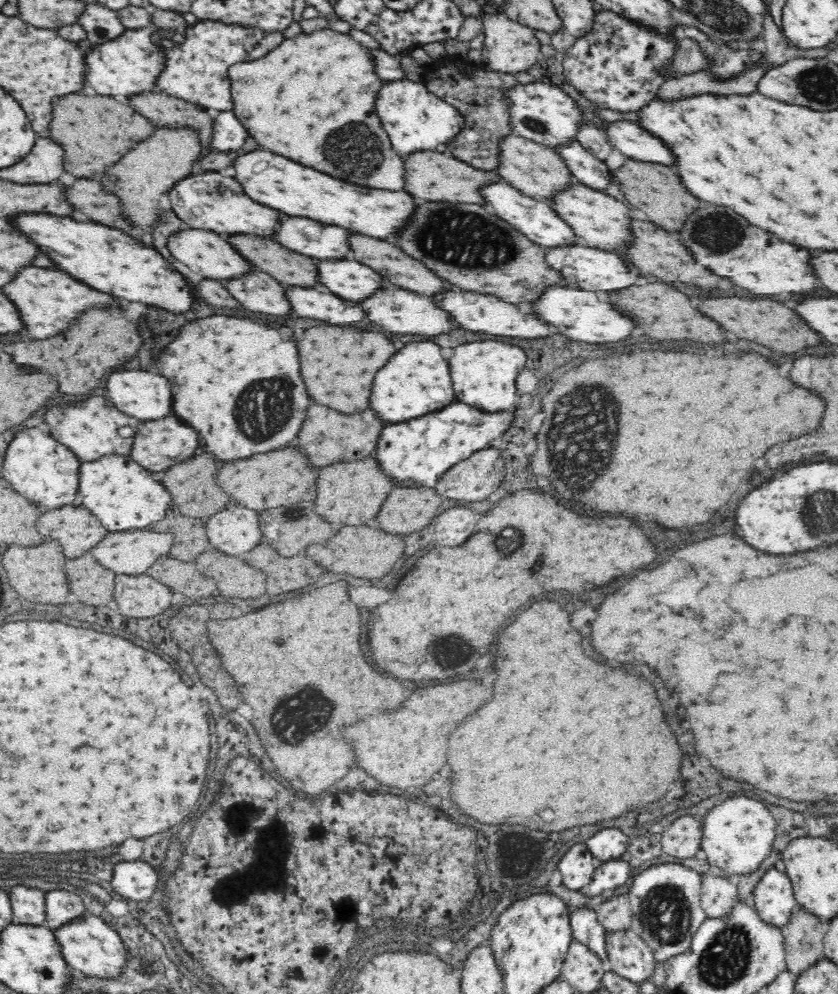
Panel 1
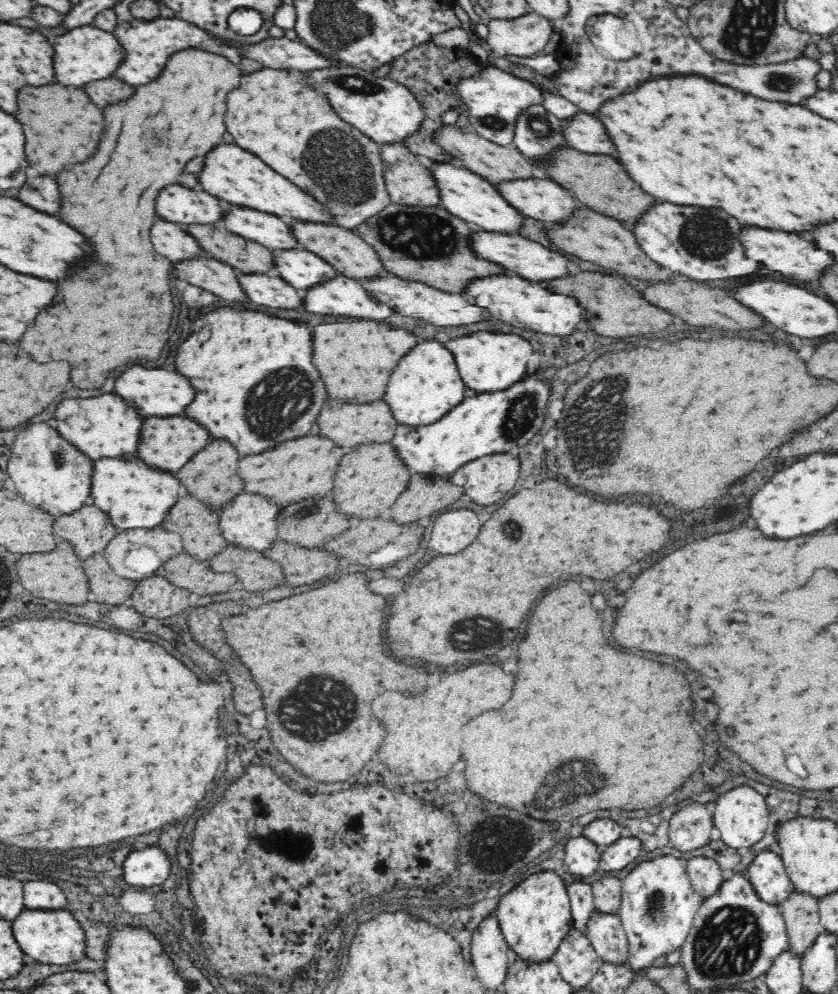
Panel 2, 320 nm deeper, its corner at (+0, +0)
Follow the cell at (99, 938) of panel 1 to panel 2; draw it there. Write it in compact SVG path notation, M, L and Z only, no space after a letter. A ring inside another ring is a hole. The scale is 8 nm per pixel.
M26 908L12 924L14 936L17 937L22 950L39 963L68 966L86 958L86 929L68 909L52 911Z

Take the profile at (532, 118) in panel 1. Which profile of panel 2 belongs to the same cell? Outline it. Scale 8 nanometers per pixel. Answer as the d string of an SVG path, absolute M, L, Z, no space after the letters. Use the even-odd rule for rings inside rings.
M491 65L484 66L482 72L472 78L460 80L454 93L458 93L464 99L464 104L468 108L469 129L502 146L513 146L514 130L519 116L530 107L540 106L544 100L544 92L534 83Z

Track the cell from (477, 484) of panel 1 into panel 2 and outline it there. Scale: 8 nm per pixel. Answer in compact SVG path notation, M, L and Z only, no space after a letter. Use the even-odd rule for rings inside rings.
M494 454L482 456L458 468L450 476L450 482L464 488L464 494L472 498L474 504L494 504L500 500L508 490L512 490L514 482L520 477L518 456L508 454Z

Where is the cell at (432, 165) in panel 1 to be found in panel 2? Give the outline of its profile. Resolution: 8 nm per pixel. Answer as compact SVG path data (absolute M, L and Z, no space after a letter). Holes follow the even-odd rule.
M403 142L380 145L380 152L385 168L386 187L388 187L392 203L425 207L441 205L440 187L428 161L415 155Z

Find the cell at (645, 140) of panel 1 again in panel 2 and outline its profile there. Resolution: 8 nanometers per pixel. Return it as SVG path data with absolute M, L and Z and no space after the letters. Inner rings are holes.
M579 110L570 120L562 120L564 125L566 147L590 154L618 154L618 148L606 130L606 124L596 116Z

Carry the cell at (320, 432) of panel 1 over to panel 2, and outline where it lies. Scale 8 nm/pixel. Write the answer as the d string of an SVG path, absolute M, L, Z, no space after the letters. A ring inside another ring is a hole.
M326 400L316 424L318 424L320 436L326 436L340 448L354 448L354 446L360 446L366 442L382 444L382 442L392 440L398 422L394 420L390 408L382 400L372 402L372 404L360 404L360 406L346 404L340 400ZM330 404L332 404L332 408L330 408Z

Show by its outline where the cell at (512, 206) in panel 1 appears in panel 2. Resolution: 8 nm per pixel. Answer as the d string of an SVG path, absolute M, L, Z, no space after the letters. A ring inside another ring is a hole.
M429 162L429 164L440 187L442 195L440 206L448 209L450 213L470 224L478 224L488 232L504 232L505 235L516 235L518 230L526 226L526 218L520 214L520 209L511 205L502 195L500 188L485 180L483 176L467 168L458 168L452 163Z

